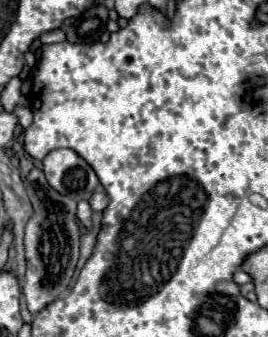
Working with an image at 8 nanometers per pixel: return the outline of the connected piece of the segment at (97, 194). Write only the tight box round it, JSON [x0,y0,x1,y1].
[90,189,108,211]

